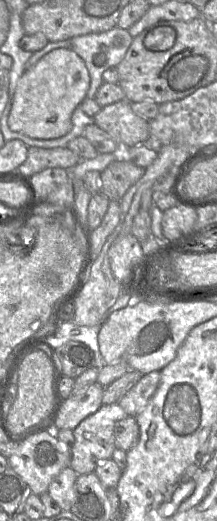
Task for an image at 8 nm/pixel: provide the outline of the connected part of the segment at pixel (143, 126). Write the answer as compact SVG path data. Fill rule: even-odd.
M126 99L102 107L93 118L122 148L146 143L150 137L149 121L135 114Z

